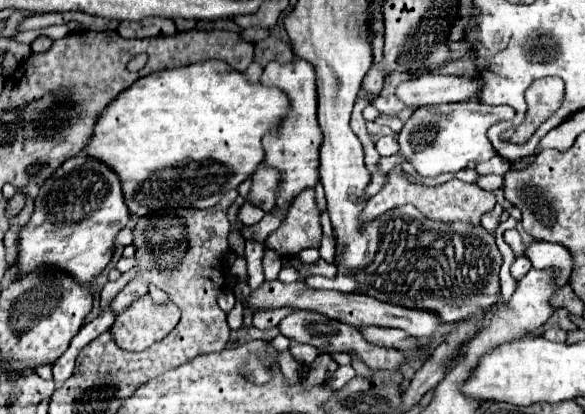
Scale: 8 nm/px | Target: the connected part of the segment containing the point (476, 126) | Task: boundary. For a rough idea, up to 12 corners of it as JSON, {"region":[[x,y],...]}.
{"region":[[424,105],[398,133],[424,177],[498,155],[486,131],[512,107]]}

